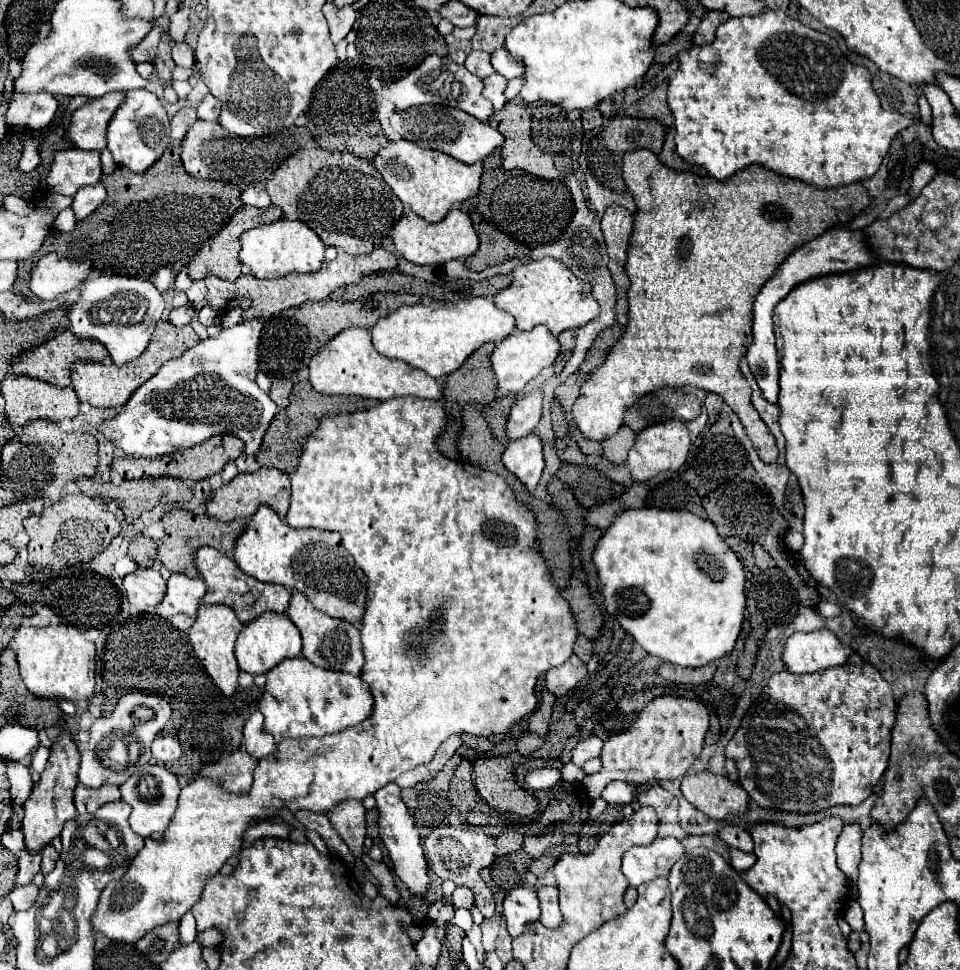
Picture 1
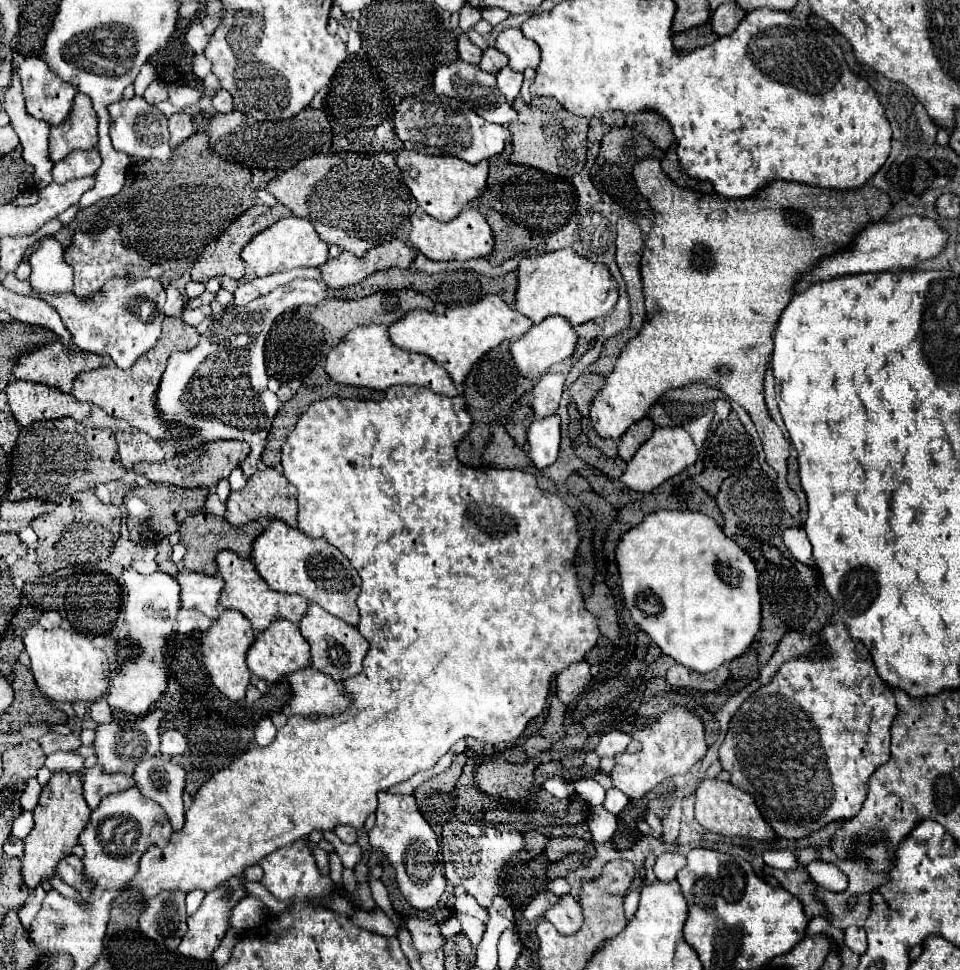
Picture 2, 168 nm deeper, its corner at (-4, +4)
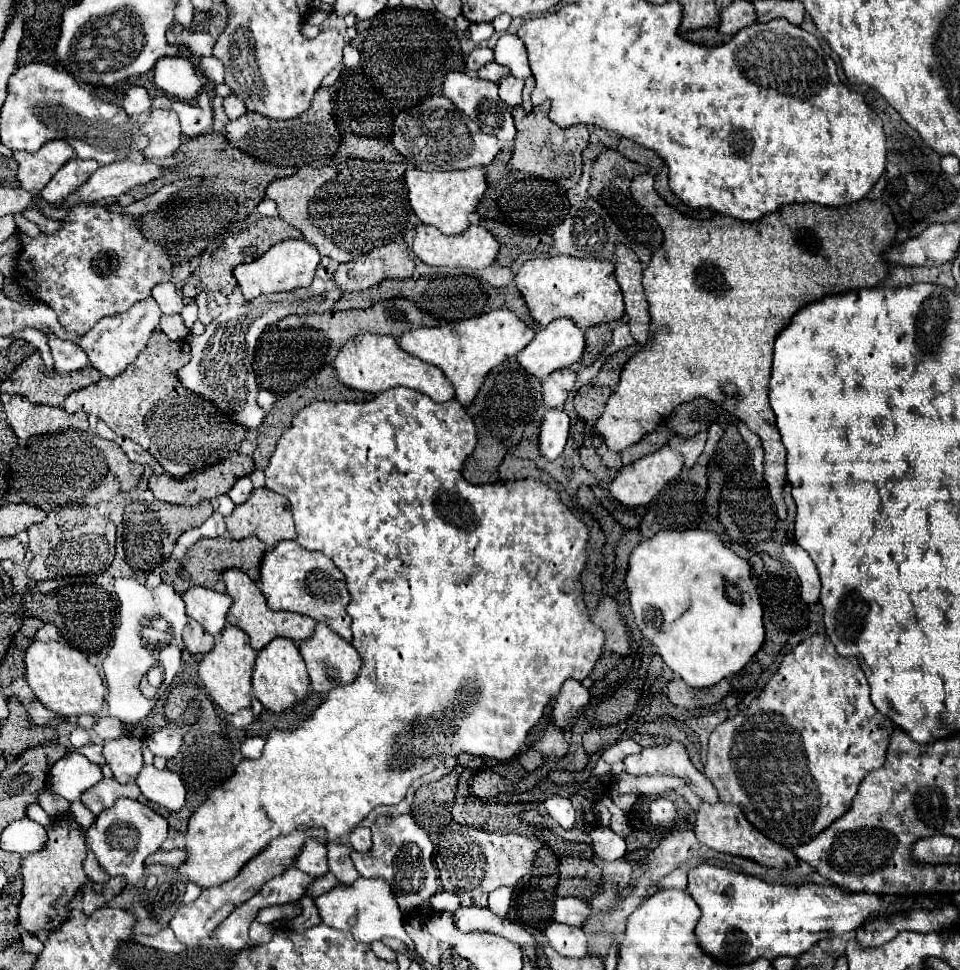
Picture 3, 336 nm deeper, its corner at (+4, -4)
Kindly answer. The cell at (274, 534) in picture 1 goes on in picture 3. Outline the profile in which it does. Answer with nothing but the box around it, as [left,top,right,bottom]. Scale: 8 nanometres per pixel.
[259,541,351,641]

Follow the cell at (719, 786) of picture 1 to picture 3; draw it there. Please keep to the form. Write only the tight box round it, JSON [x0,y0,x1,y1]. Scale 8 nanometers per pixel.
[695,803,797,869]

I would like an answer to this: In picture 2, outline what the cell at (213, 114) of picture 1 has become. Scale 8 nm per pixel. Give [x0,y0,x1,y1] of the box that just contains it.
[211,89,233,113]

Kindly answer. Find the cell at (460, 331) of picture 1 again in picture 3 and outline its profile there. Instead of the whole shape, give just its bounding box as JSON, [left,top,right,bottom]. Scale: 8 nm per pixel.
[399,309,535,407]

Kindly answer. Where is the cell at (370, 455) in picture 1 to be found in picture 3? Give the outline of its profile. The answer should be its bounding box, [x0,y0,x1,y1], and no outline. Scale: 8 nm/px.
[175,387,603,887]

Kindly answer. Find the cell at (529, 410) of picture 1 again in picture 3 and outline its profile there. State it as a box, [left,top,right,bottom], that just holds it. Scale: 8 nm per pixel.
[543,367,577,407]

